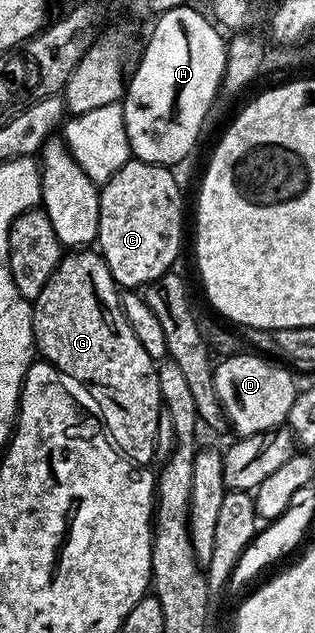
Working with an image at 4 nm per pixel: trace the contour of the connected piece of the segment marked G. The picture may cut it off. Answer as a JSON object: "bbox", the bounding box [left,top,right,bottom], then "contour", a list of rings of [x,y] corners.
{"bbox":[32,250,162,466],"contour":[[[72,250],[67,254],[61,255],[60,265],[54,270],[54,274],[50,274],[50,282],[46,282],[46,286],[42,286],[42,294],[38,294],[38,298],[32,306],[32,333],[36,339],[34,348],[43,359],[49,364],[54,365],[58,370],[62,370],[64,374],[70,374],[72,380],[83,388],[88,398],[98,403],[97,415],[104,425],[104,431],[108,433],[113,444],[137,466],[148,466],[156,460],[156,435],[158,434],[158,414],[162,411],[162,401],[160,399],[160,387],[158,386],[158,364],[157,361],[150,358],[150,354],[146,354],[146,350],[142,350],[138,338],[134,338],[134,330],[130,330],[130,322],[126,322],[126,314],[120,305],[121,289],[114,282],[114,278],[110,274],[110,270],[106,266],[103,256],[96,250]]]}

